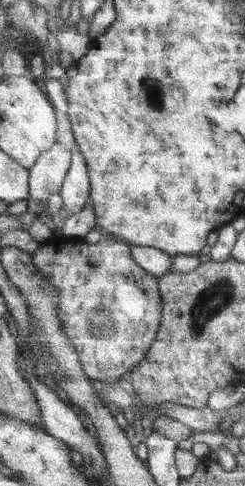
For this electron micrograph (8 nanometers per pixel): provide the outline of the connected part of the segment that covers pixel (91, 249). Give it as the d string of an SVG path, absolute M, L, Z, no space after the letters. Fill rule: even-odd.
M105 233L97 244L87 243L85 239L70 239L58 235L51 237L33 257L39 275L59 292L59 317L64 321L64 330L78 351L86 374L91 380L119 383L127 371L132 372L146 358L149 348L157 339L163 319L159 278L144 271L135 261L132 245ZM96 311L105 311L113 322L113 333L108 338L100 338L94 333L92 317Z

